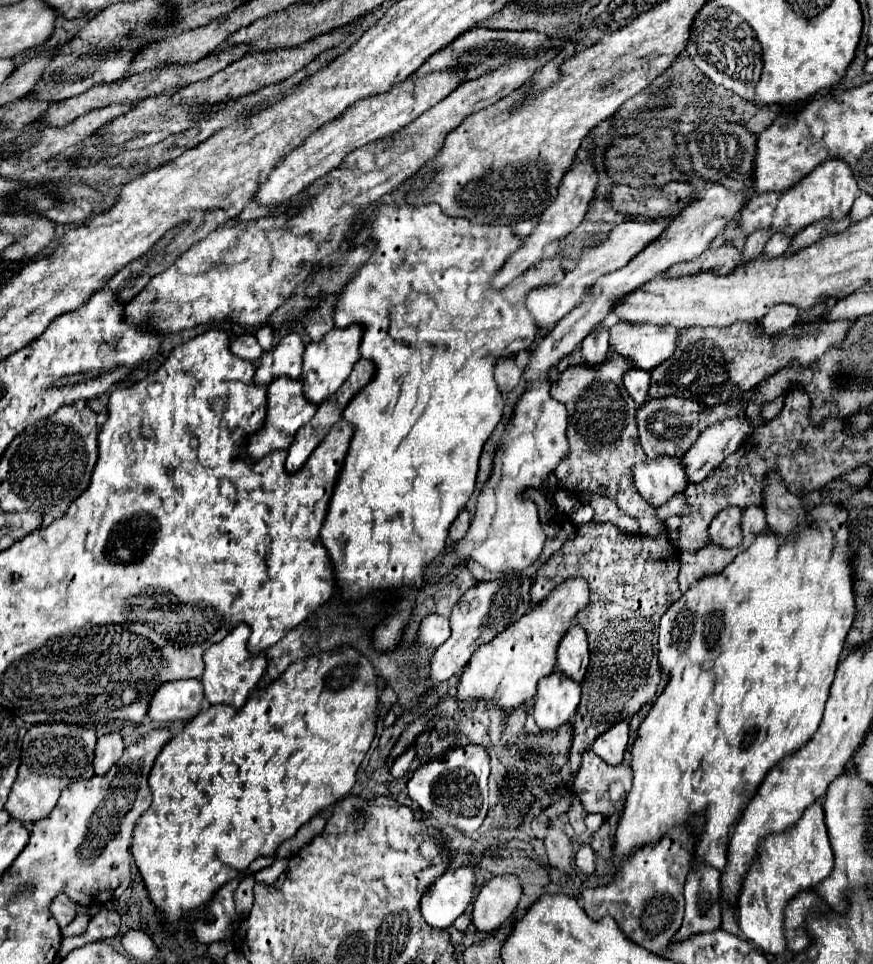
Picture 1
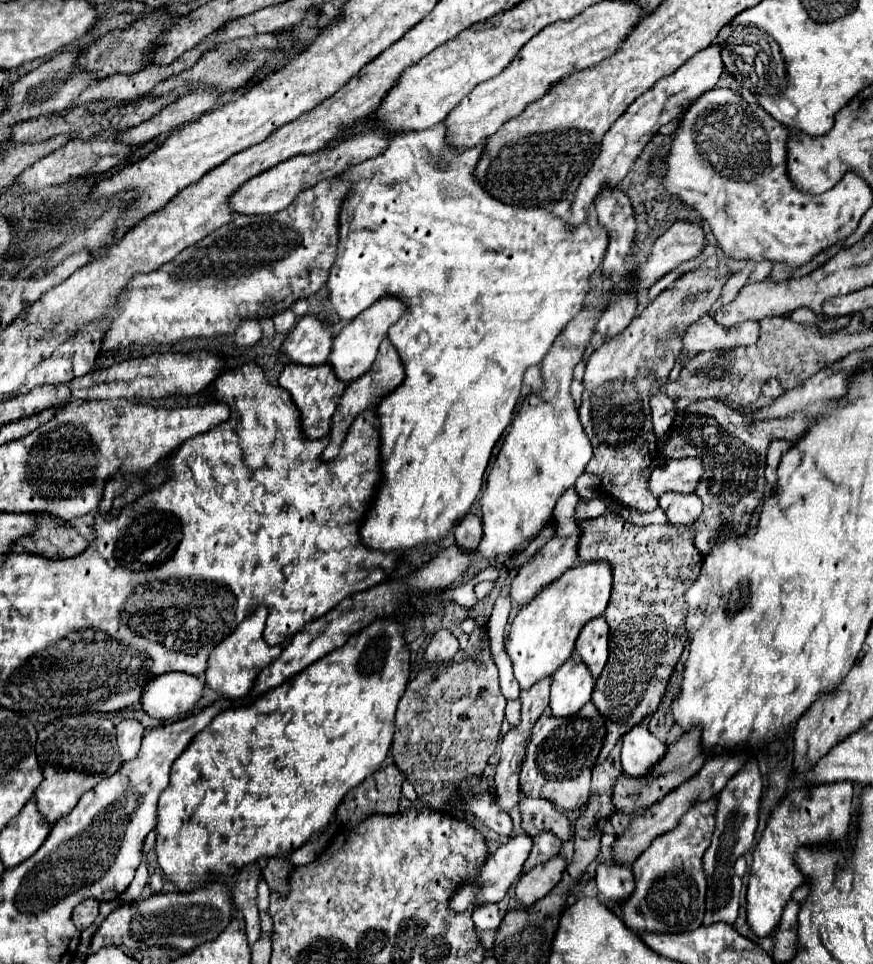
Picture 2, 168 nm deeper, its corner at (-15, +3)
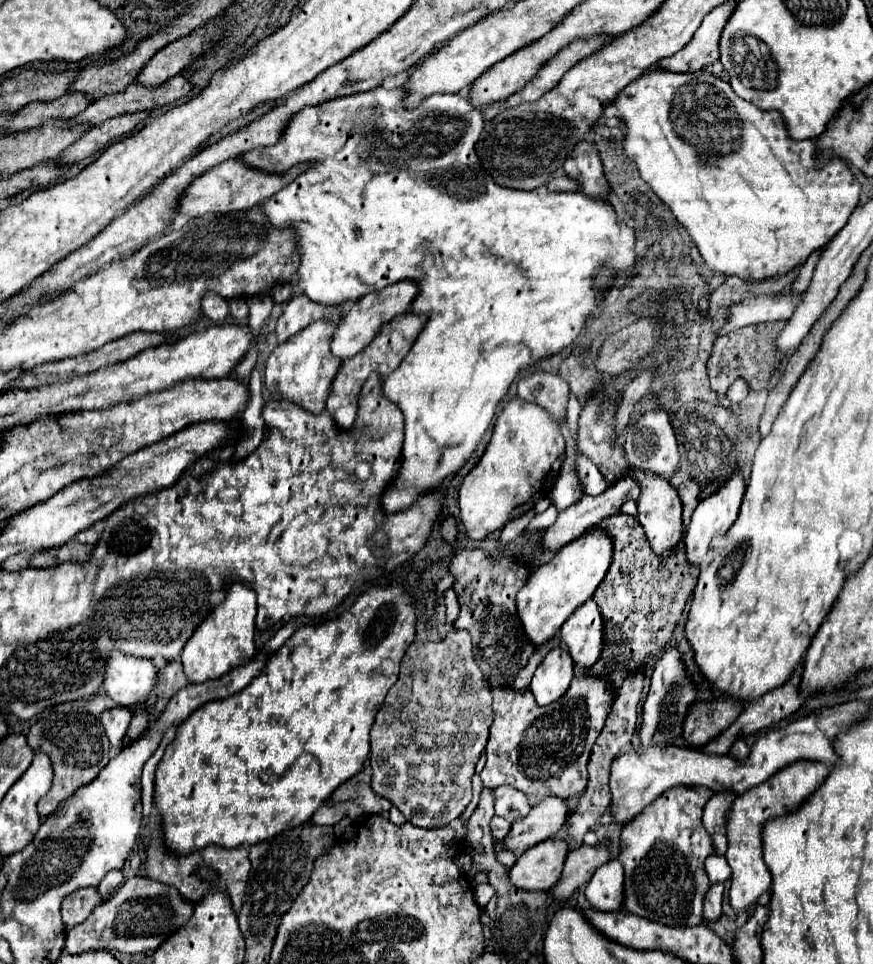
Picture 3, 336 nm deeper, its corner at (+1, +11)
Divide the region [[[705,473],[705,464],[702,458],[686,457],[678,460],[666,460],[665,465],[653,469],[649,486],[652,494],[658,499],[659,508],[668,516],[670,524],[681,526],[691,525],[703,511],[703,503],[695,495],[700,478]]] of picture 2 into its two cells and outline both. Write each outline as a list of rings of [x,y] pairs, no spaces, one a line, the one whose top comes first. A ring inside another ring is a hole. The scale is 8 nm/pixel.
[[[702,458],[666,460],[664,466],[653,469],[649,486],[657,499],[662,493],[670,490],[695,493],[703,473],[705,473],[705,464]]]
[[[670,490],[658,499],[659,508],[668,516],[670,524],[691,525],[703,511],[703,503],[695,493]]]

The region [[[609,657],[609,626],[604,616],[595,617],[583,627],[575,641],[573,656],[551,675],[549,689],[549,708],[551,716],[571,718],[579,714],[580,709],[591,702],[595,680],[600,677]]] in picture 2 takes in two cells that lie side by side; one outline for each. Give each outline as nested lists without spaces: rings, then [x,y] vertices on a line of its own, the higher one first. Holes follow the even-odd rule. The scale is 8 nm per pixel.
[[[604,616],[595,617],[583,627],[575,641],[573,656],[580,658],[597,680],[609,657],[609,626]]]
[[[571,656],[551,675],[549,708],[551,716],[571,718],[591,702],[595,687],[594,677],[580,658]]]

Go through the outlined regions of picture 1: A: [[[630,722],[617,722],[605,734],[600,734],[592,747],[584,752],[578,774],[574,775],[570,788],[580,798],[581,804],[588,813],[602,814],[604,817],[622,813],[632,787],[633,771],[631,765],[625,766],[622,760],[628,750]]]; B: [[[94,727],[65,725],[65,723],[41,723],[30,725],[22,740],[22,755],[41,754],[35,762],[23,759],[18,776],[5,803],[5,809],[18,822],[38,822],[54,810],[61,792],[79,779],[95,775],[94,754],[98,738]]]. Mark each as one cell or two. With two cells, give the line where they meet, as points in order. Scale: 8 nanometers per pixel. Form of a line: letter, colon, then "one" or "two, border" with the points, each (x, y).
A: two, border (591, 748), (594, 753), (611, 765), (621, 764)
B: one

